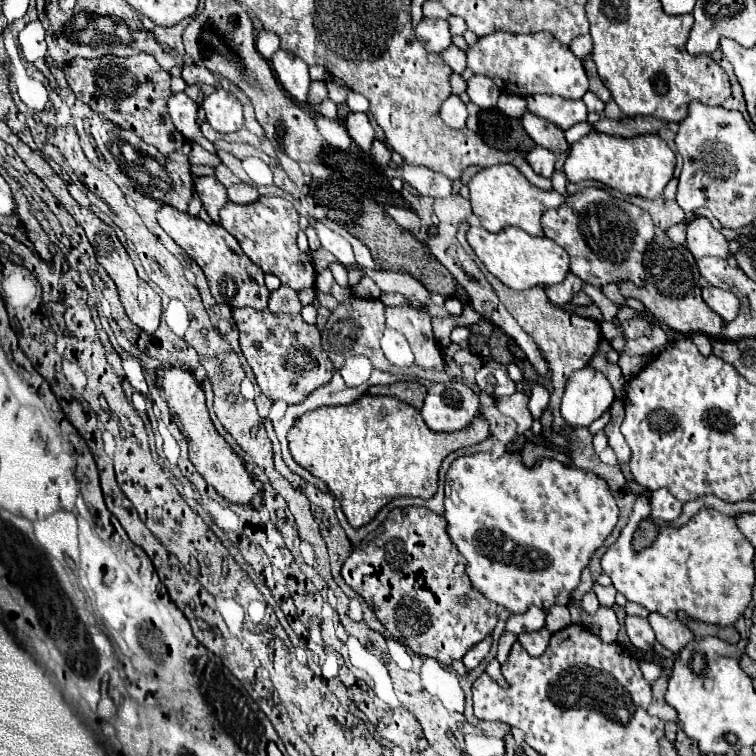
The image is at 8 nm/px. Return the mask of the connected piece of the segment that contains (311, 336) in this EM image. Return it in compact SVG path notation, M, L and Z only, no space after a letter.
M234 308L234 322L240 330L240 346L254 370L256 382L264 396L270 400L284 400L288 404L300 404L312 390L326 384L332 378L332 362L320 348L320 332L316 326L306 324L300 314L296 316L272 316L266 310Z

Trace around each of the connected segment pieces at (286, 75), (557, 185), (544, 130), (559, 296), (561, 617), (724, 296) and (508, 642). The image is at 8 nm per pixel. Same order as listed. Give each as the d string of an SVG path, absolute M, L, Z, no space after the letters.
M276 50L274 56L270 58L270 64L284 92L298 104L308 106L310 76L308 76L308 66L304 64L304 60L300 60L296 54L288 50Z
M555 171L551 177L551 182L554 190L567 197L566 185L568 180L564 172Z
M526 112L522 116L522 126L538 146L544 146L546 150L554 152L556 156L568 152L568 142L564 138L564 132L556 124L548 122L544 118L538 118L532 112Z
M568 274L564 282L560 284L554 284L552 288L546 288L546 294L548 298L558 304L558 306L566 306L578 292L582 290L582 280L574 274Z
M554 606L546 612L546 628L554 634L570 624L570 612L566 606Z
M704 286L702 298L714 312L718 312L718 316L724 322L730 322L730 320L736 318L740 302L736 300L736 296L732 296L732 292L720 290L720 288L714 288L714 286Z
M504 632L500 636L500 640L498 640L498 654L496 654L496 660L500 664L504 664L508 660L508 652L510 652L510 648L512 648L514 642L516 642L516 636L510 634L510 632Z

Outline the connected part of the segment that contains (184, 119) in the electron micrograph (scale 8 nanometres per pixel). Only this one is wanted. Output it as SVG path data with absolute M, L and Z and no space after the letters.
M184 92L172 94L168 98L168 112L176 124L176 128L182 132L182 136L186 140L196 140L198 144L202 144L206 150L212 154L216 154L214 144L210 144L202 134L200 128L196 124L196 114L198 114L198 102L194 102L192 98L188 98Z

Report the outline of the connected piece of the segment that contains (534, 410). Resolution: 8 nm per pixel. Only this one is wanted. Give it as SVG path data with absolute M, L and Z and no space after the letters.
M532 386L532 394L530 394L530 414L532 414L532 418L534 420L540 420L540 416L542 416L542 412L546 410L546 406L548 406L548 400L550 400L550 394L546 392L546 388L542 388L542 386Z

